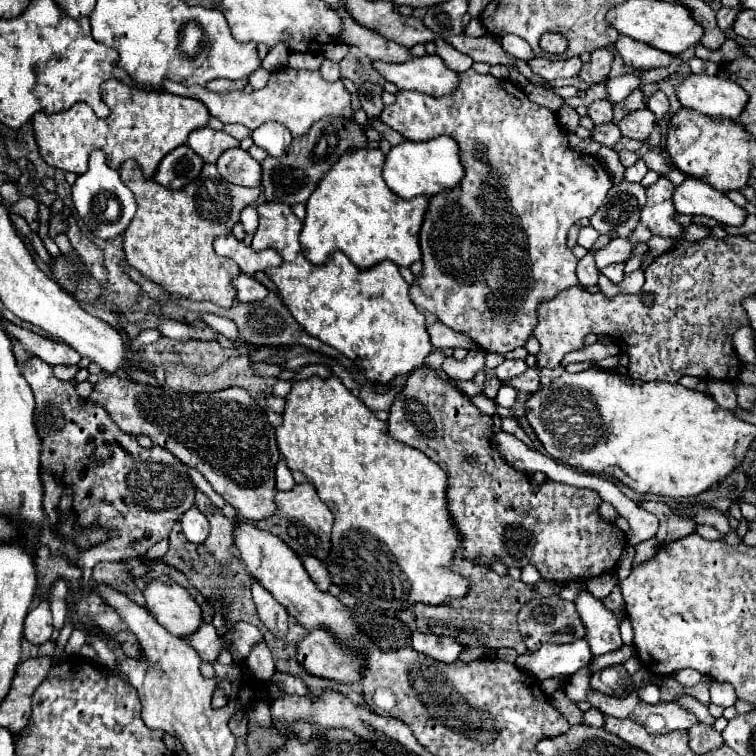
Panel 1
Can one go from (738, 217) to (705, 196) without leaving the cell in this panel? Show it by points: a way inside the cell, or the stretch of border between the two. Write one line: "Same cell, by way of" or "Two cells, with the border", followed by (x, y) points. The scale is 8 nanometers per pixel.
Same cell, by way of (716, 210)

